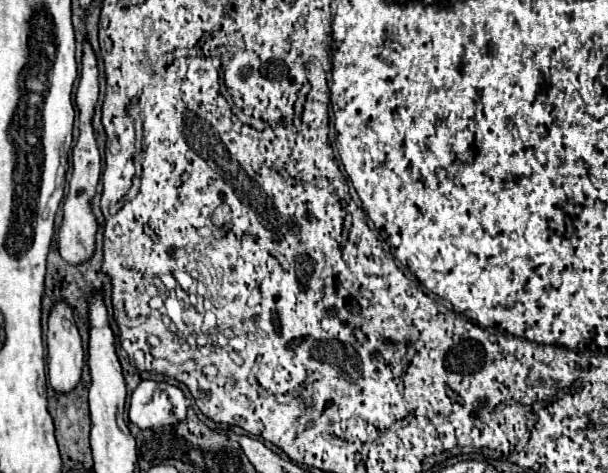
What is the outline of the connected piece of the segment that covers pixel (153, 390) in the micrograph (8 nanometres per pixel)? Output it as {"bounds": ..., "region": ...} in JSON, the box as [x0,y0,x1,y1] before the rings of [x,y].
{"bounds":[128,381,186,429],"region":[[[140,381],[130,399],[128,417],[140,429],[174,425],[186,417],[184,393],[166,381]]]}

